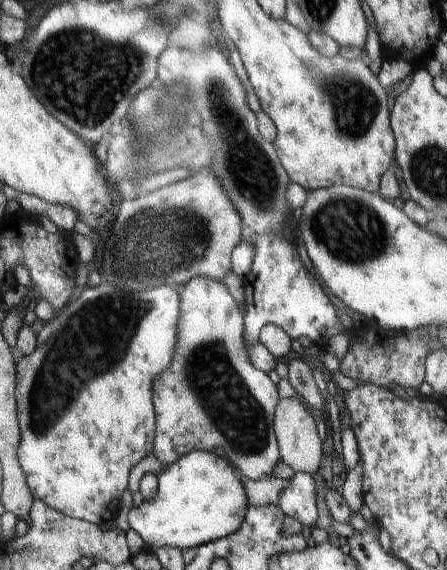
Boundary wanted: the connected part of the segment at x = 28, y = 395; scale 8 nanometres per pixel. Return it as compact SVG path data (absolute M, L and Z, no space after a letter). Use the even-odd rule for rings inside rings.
M103 281L96 287L79 289L77 295L67 306L54 312L51 320L43 326L36 336L37 346L28 355L20 355L16 361L16 411L21 435L21 442L17 446L17 458L25 480L29 485L29 492L33 500L45 502L49 508L70 516L84 520L98 526L117 518L120 497L128 489L128 478L133 466L139 464L143 458L153 454L153 436L155 436L155 408L153 406L153 380L169 368L173 362L175 346L177 346L177 322L179 322L179 293L176 286L163 285L149 290L131 292L121 290Z

